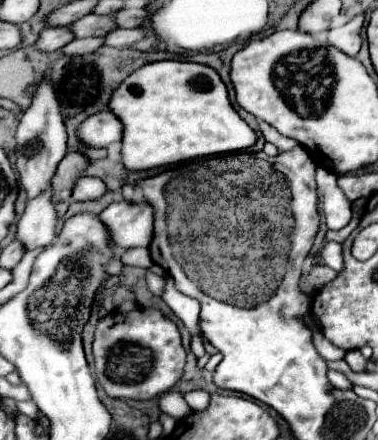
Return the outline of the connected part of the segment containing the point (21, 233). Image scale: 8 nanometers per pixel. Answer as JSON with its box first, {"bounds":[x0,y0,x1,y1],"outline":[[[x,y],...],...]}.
{"bounds":[16,188,56,250],"outline":[[[50,188],[26,206],[22,218],[16,224],[16,238],[24,244],[24,250],[36,250],[48,246],[56,236],[56,210],[50,204]]]}

